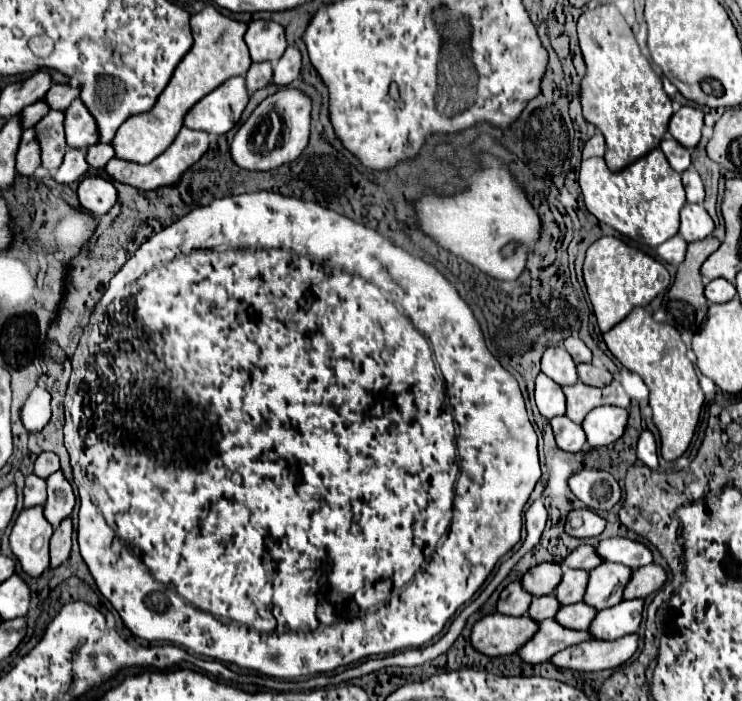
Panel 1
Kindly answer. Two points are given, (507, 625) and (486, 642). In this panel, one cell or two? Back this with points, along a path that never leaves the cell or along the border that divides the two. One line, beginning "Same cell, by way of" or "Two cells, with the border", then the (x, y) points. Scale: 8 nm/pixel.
Same cell, by way of (497, 636)

